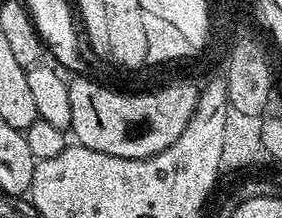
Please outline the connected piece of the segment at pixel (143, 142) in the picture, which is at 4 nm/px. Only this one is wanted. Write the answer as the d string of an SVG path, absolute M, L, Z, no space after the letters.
M74 78L67 83L68 103L72 105L72 122L69 131L83 148L100 150L104 154L115 155L116 158L144 159L155 152L164 151L179 138L181 132L188 126L190 116L197 106L199 89L190 84L170 84L159 92L142 92L139 96L129 96L126 92L113 92L94 80Z

